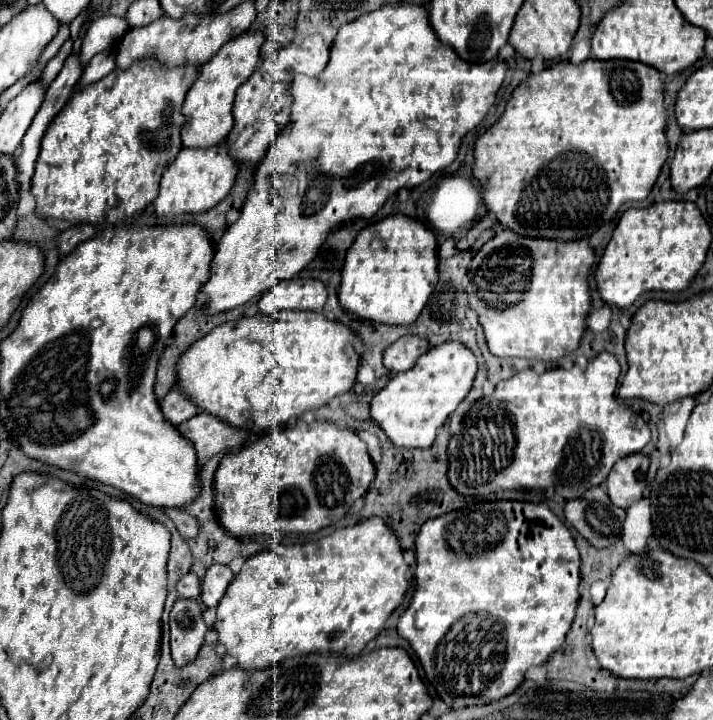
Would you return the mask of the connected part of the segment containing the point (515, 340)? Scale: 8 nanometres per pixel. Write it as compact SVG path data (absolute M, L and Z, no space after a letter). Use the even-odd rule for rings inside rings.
M503 231L489 239L473 257L477 273L473 277L473 289L467 291L469 307L477 313L485 333L489 353L495 357L525 357L555 361L577 349L581 335L585 333L585 319L591 307L589 299L589 271L595 263L595 253L587 241L547 241L519 237L517 233Z

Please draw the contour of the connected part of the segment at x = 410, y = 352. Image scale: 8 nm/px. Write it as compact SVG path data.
M407 335L395 341L391 347L385 349L383 353L383 365L389 371L407 371L415 365L415 361L429 349L427 339L417 337L417 335Z

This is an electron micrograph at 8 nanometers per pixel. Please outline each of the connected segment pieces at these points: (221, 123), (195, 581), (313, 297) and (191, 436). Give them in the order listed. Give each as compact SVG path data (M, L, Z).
M255 31L255 33L243 33L237 39L229 41L215 53L207 65L201 65L199 77L191 85L185 103L183 103L183 115L185 115L185 125L181 129L181 143L183 147L213 147L219 145L227 139L229 131L233 129L233 99L235 91L239 85L243 85L251 73L257 67L259 61L259 49L265 41L265 31Z
M189 571L189 573L177 583L177 591L179 591L179 597L197 599L199 593L201 593L201 581L199 581L199 577Z
M295 277L275 285L260 297L259 312L273 315L279 311L321 311L327 301L327 287L317 281Z
M199 413L177 429L187 441L193 443L199 465L205 465L217 453L241 447L247 437L245 429L229 427L225 421L219 421L209 413Z

